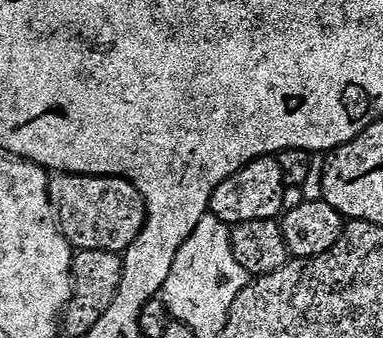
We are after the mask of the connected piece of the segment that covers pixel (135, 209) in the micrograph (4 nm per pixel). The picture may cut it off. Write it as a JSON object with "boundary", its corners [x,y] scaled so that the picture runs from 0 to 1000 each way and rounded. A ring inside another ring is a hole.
{"boundary":[[[146,512],[131,530],[133,604],[178,716],[198,743],[272,740],[319,754],[384,669],[384,607],[342,538],[251,515]]]}

